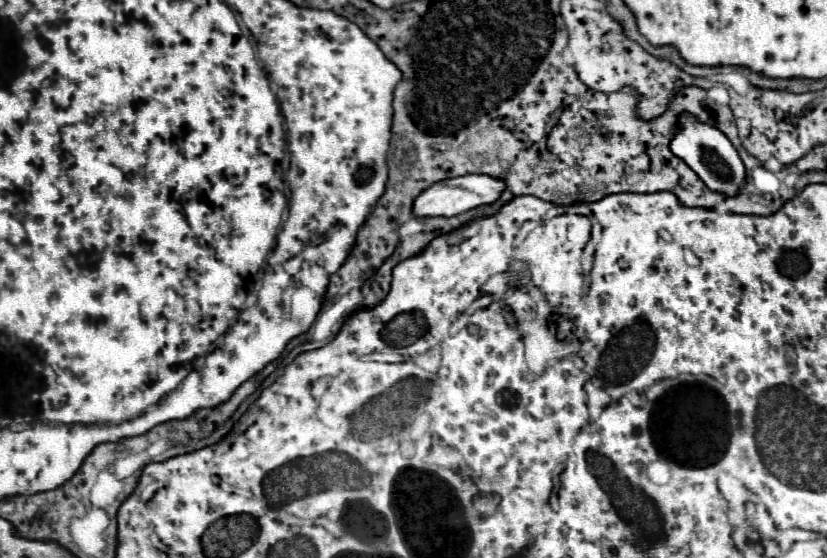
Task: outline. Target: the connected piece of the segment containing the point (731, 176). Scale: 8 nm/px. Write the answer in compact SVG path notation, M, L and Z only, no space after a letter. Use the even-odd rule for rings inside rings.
M684 114L680 118L680 128L674 134L670 148L676 156L680 156L700 176L700 180L712 192L736 196L746 182L746 166L742 164L742 160L740 160L736 148L732 146L732 142L718 128L708 126L708 124L700 124L694 116Z

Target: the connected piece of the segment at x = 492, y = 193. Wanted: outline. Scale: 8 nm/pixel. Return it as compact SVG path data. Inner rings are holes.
M466 174L458 178L448 178L432 184L414 200L414 214L416 216L456 216L476 206L496 202L504 190L506 190L506 182L502 178L494 178L488 174Z

